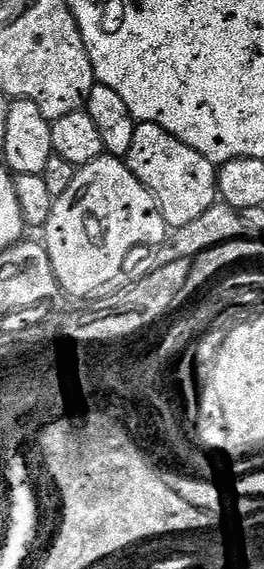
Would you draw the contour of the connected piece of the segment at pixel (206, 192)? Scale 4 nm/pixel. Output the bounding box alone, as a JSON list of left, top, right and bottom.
[123,123,218,228]

